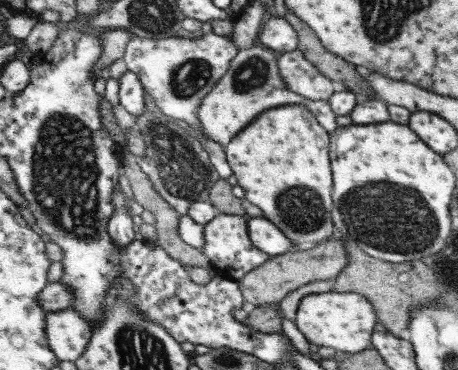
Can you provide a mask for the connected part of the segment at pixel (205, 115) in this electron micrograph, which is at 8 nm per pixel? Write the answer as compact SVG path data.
M257 43L251 48L240 50L237 57L233 59L229 71L225 73L204 101L201 101L199 116L204 128L203 133L222 147L226 147L239 133L241 127L245 129L261 113L275 110L277 107L291 106L291 103L306 106L317 115L317 119L321 119L321 123L325 123L327 131L335 131L340 128L336 112L333 112L329 100L315 101L289 89L279 70L279 54L267 46Z

